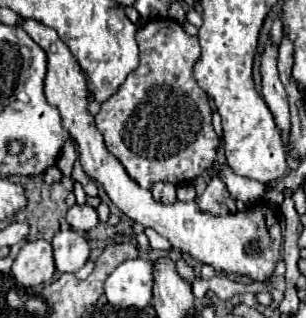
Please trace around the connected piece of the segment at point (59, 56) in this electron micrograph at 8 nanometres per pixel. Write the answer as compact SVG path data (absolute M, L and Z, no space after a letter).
M20 19L18 25L46 51L46 101L60 111L64 129L68 129L70 137L76 141L78 157L84 171L90 179L98 181L104 187L110 201L136 223L156 229L172 243L174 249L180 249L186 257L192 257L200 263L208 263L222 273L246 275L254 281L270 281L274 275L274 267L280 259L282 247L282 215L278 207L268 201L258 201L256 205L248 205L244 209L238 209L236 213L212 215L210 211L200 211L196 201L176 201L172 205L154 201L150 191L142 191L142 187L138 187L138 183L130 179L122 163L108 153L104 139L96 129L94 117L88 115L88 83L84 79L84 73L80 71L78 63L74 63L74 57L70 55L68 47L60 41L58 33L36 19Z

